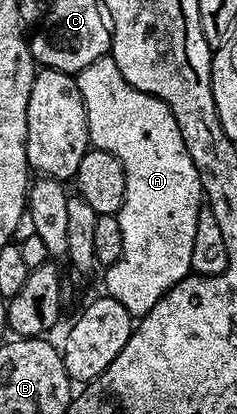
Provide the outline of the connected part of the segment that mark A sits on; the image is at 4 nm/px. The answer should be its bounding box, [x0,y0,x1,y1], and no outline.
[77,54,204,318]

